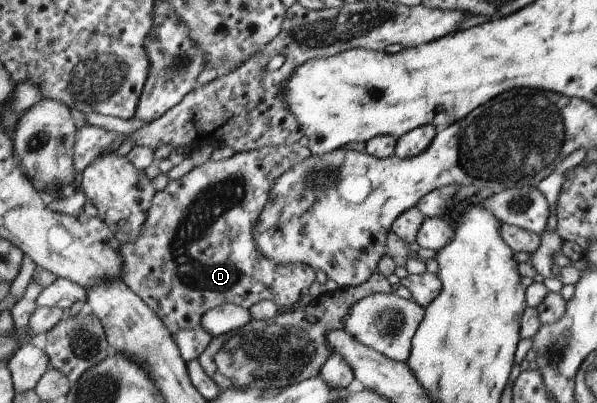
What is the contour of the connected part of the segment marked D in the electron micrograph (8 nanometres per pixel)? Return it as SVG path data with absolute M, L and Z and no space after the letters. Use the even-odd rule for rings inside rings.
M297 142L288 146L262 147L258 150L239 152L232 155L230 159L224 159L222 161L207 160L203 165L194 167L191 171L188 171L188 173L183 177L180 177L180 179L169 181L162 191L153 194L145 218L143 219L142 226L139 228L137 240L134 240L132 243L129 242L128 244L124 243L120 245L118 249L119 259L121 260L119 279L130 289L130 291L135 295L138 295L138 298L142 299L142 302L158 317L158 319L160 319L160 322L169 332L172 340L175 339L173 336L178 331L199 328L202 315L205 315L210 309L221 304L233 304L248 310L251 305L257 304L260 301L271 300L272 303L277 306L295 306L296 301L301 295L300 290L303 287L309 288L310 284L315 281L315 271L304 264L276 264L273 263L272 260L263 257L260 254L260 251L256 248L253 237L254 225L256 224L260 213L263 211L265 204L269 201L270 191L274 181L280 175L289 171L292 167L304 162L310 155L307 147L302 147L302 145L299 145Z

